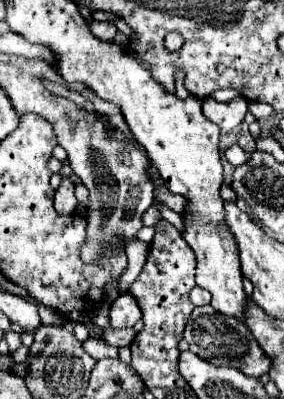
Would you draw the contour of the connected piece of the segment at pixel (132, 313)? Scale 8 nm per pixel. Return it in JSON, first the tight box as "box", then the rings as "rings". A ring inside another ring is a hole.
{"box":[108,292,140,328],"rings":[[[128,292],[120,294],[116,302],[110,304],[110,316],[108,316],[110,328],[130,328],[140,320],[140,308],[136,306],[136,300]]]}

